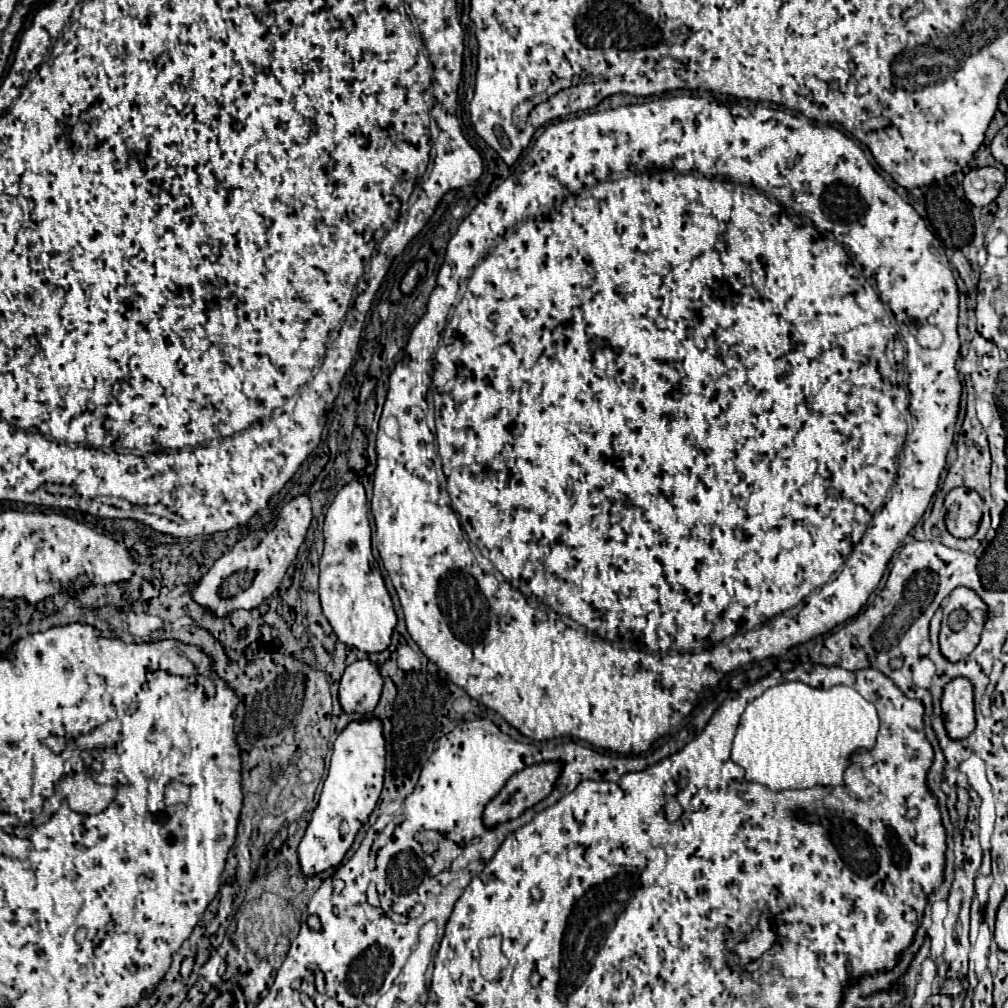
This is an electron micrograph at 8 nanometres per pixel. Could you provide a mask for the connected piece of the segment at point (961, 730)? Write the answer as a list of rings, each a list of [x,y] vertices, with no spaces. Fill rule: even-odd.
[[[957,677],[945,685],[941,697],[941,711],[945,719],[945,731],[951,739],[959,741],[973,733],[975,711],[973,711],[973,685],[965,677]]]

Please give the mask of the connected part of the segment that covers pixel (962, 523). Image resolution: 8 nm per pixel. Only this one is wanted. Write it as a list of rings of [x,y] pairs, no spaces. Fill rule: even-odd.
[[[965,487],[949,491],[945,499],[945,509],[945,525],[953,537],[969,539],[977,533],[983,515],[983,499],[975,491]]]

